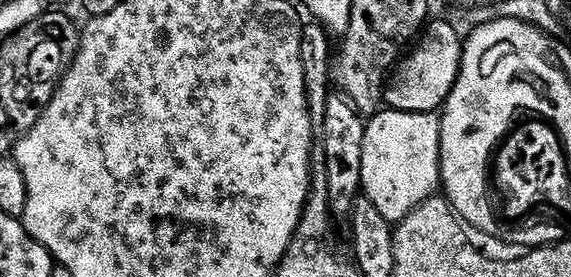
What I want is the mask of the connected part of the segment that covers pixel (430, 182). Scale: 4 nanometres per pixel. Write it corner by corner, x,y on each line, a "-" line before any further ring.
381,109
367,119
361,143
363,193
391,224
398,224
426,199
433,197
440,180
440,121
435,113
415,114

